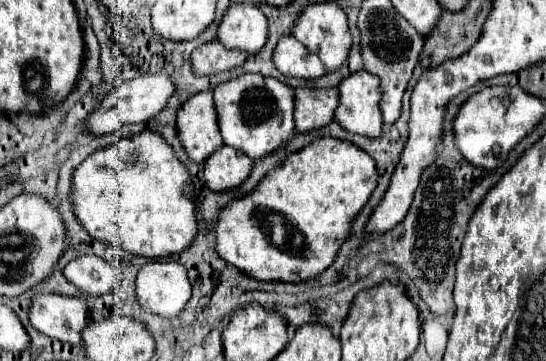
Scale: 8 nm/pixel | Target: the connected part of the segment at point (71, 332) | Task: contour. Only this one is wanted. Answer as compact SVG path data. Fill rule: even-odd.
M38 294L30 304L30 324L40 334L80 344L80 332L88 324L88 302L60 294Z

